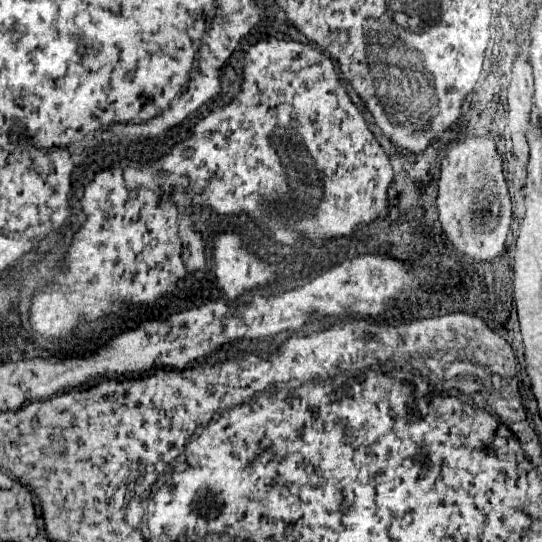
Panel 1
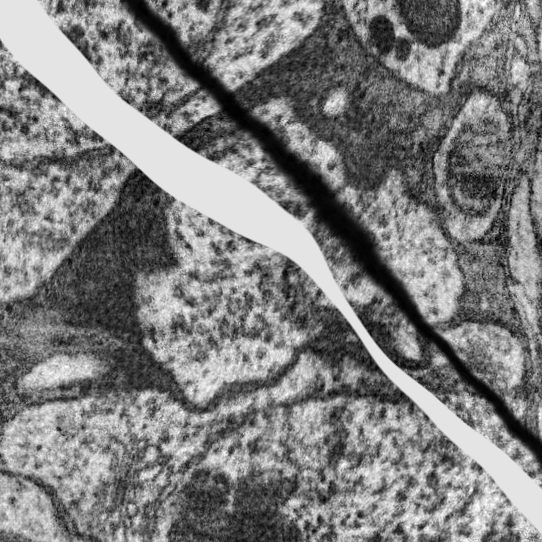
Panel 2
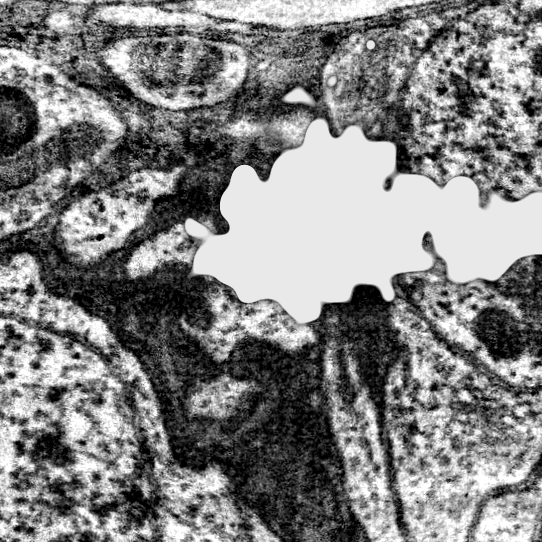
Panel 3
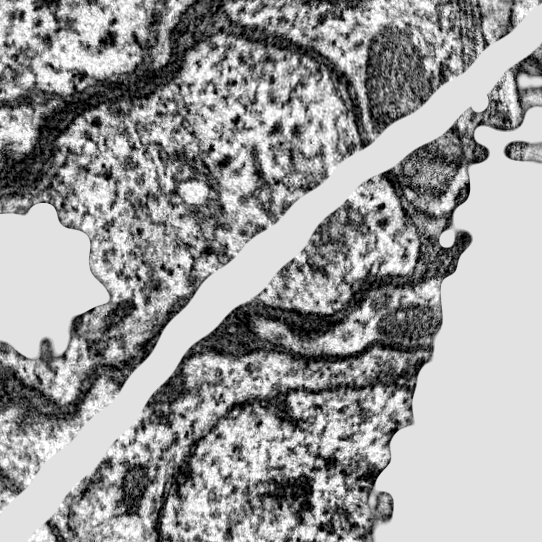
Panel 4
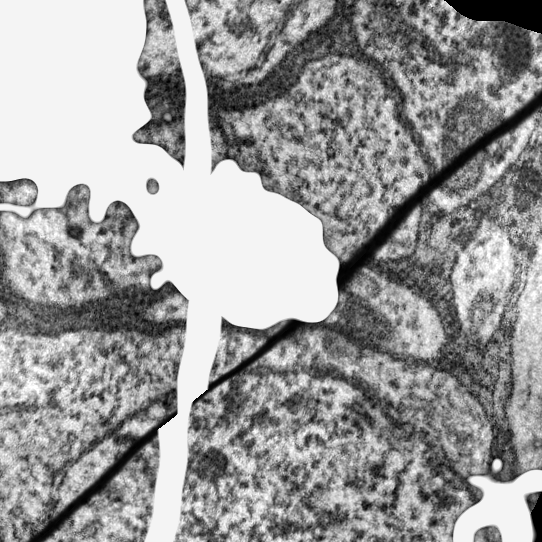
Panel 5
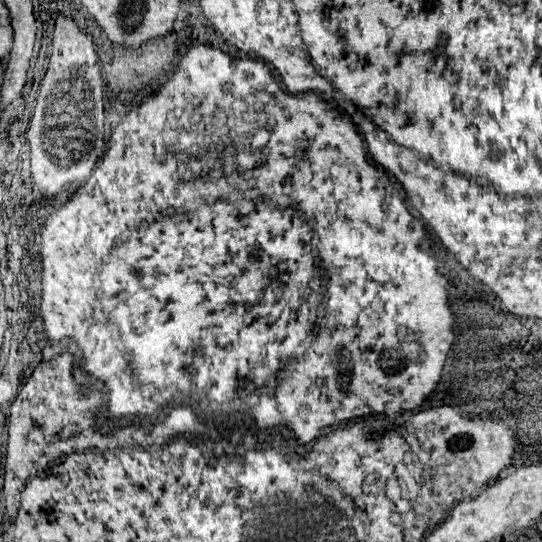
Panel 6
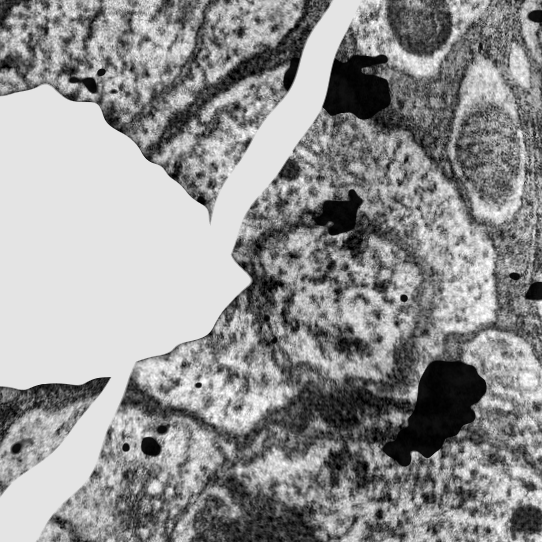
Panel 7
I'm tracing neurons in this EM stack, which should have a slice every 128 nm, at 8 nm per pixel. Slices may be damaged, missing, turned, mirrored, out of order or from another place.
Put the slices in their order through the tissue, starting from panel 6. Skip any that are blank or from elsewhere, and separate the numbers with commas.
6, 7, 2, 3, 1, 5, 4

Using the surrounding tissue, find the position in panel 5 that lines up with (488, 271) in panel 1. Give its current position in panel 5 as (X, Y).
(481, 334)

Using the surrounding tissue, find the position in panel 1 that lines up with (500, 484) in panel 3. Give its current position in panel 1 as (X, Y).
(54, 503)

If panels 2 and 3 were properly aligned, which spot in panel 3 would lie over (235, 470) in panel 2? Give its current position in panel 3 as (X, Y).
(470, 305)

